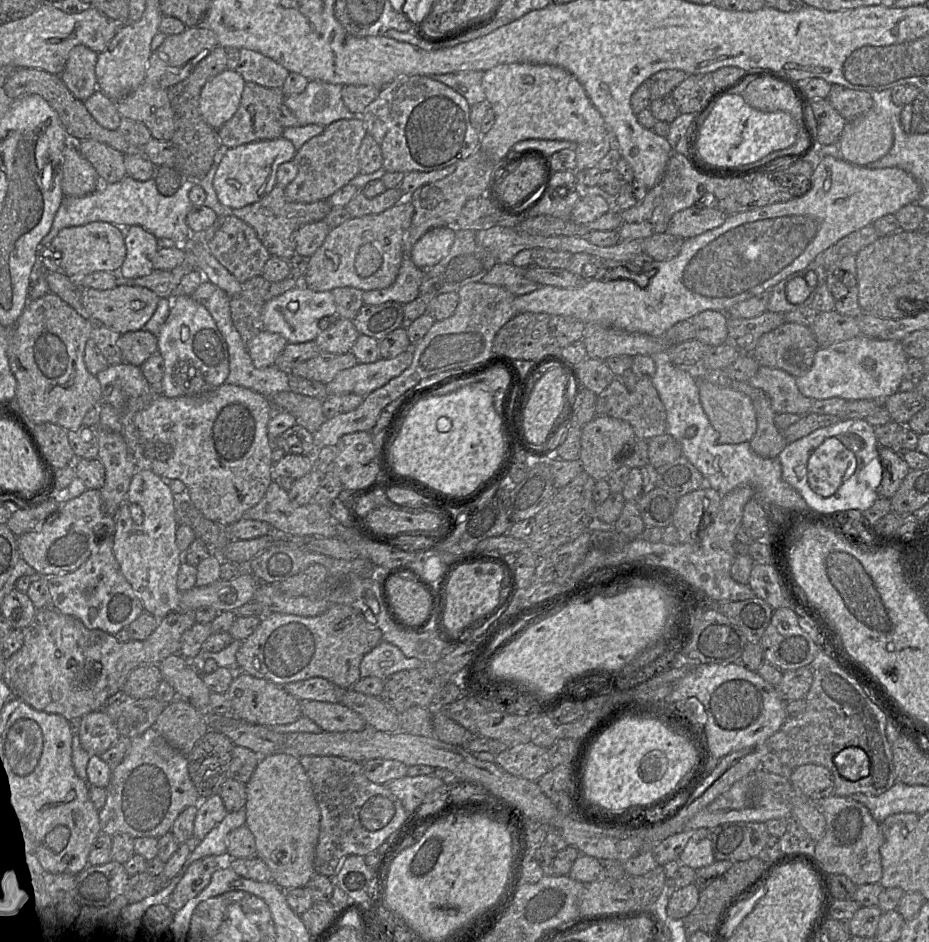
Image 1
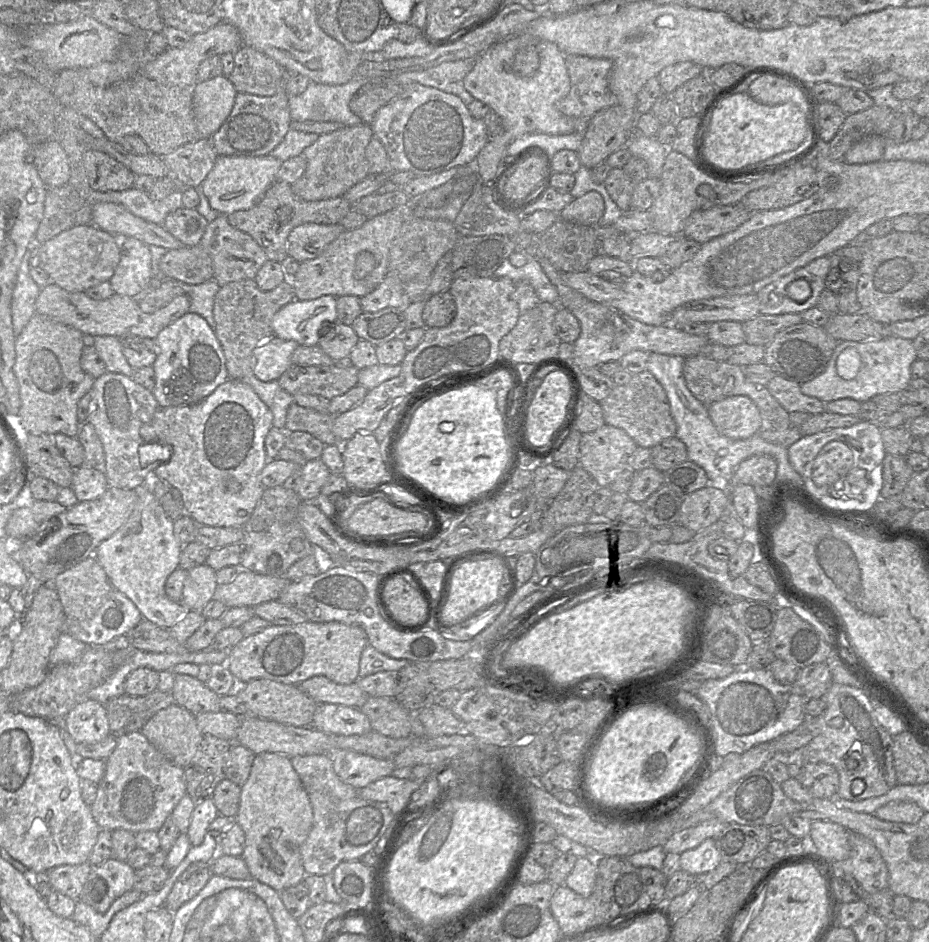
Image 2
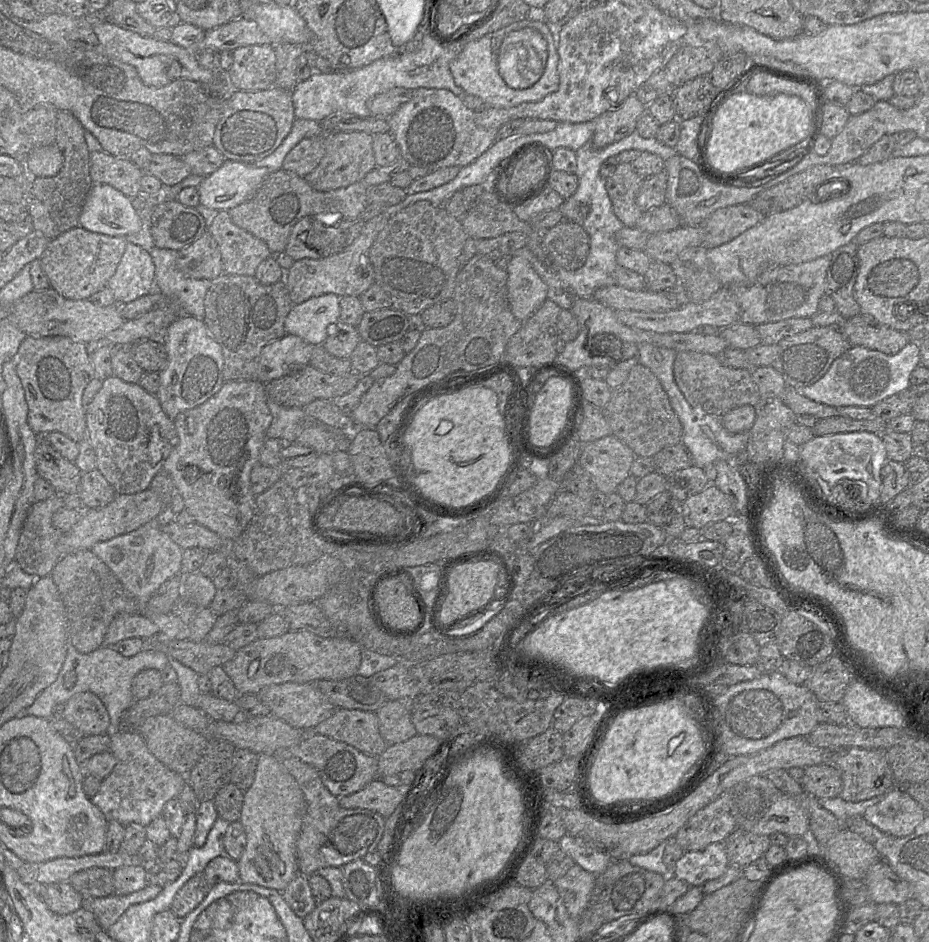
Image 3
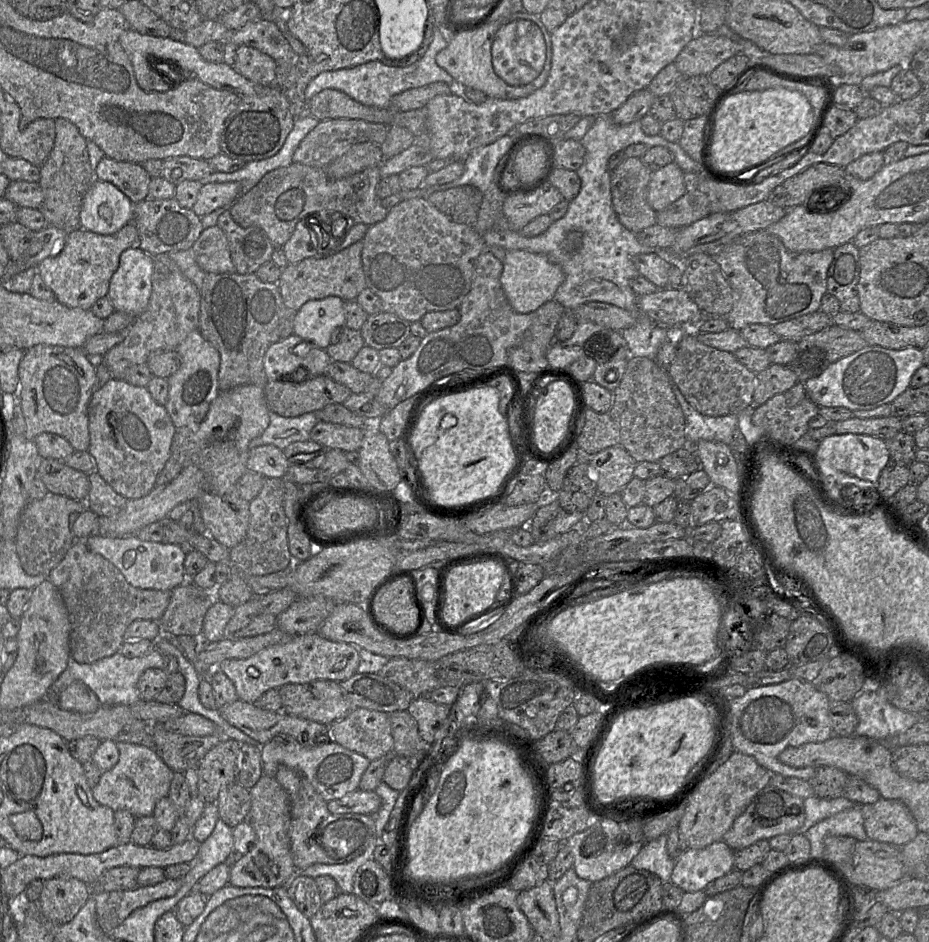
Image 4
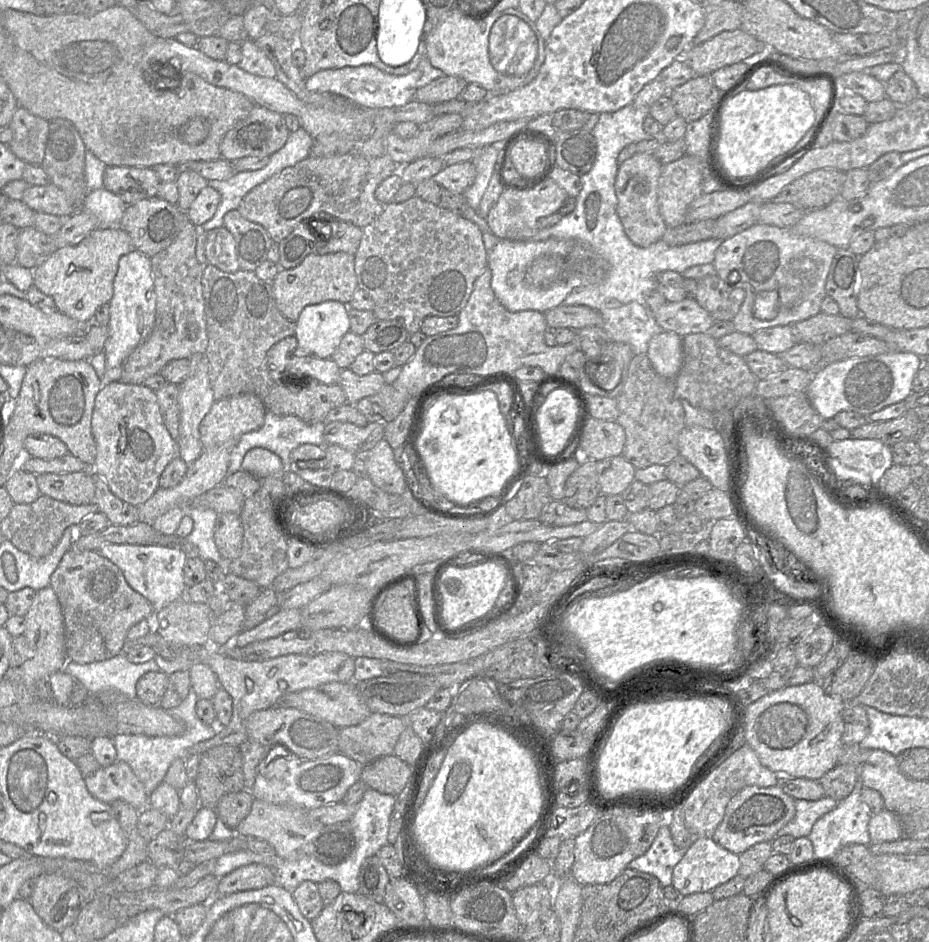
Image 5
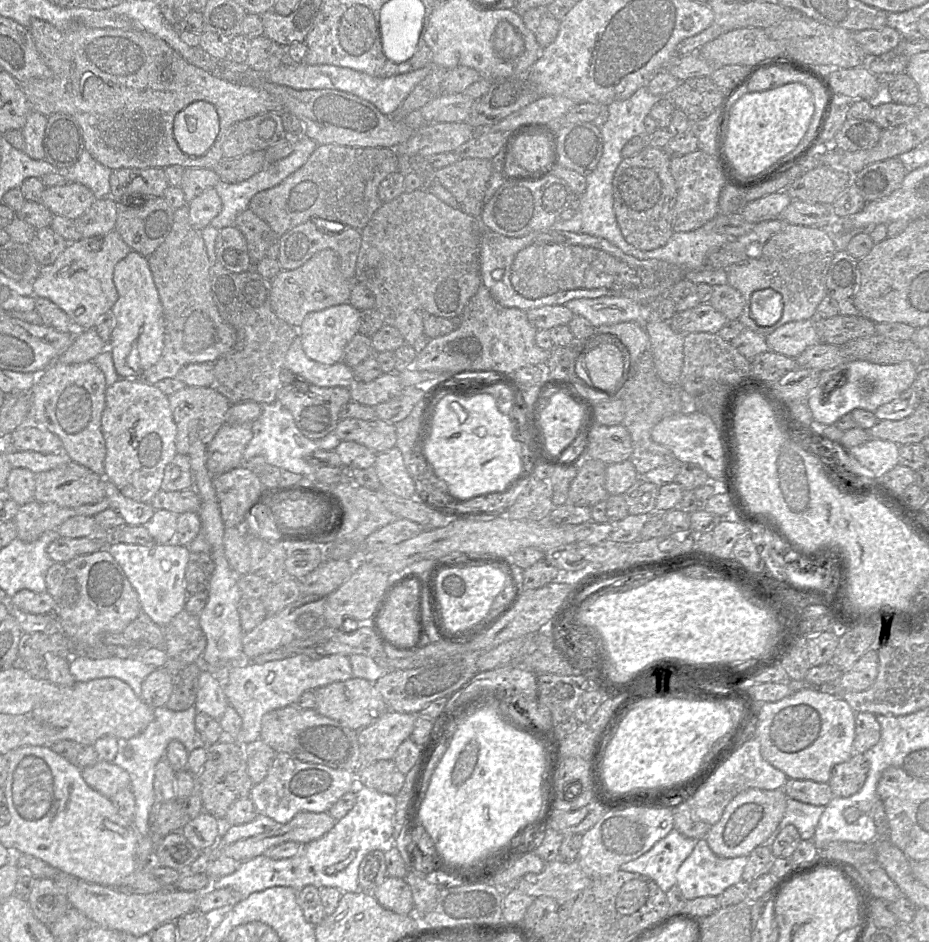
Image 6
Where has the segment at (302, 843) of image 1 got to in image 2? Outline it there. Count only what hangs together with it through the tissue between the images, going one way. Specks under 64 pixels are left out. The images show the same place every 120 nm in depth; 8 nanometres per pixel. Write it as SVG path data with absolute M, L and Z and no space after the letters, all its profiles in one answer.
M278 753L255 755L250 774L241 786L239 809L234 817L245 833L244 859L250 877L276 891L300 883L306 876L301 846L313 824L308 794L292 766L291 758Z

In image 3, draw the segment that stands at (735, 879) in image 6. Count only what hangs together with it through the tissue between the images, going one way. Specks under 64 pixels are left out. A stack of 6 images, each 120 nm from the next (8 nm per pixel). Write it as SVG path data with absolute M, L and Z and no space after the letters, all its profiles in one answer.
M715 842L704 850L685 852L671 875L689 886L702 886L705 882L720 877L729 865L724 842Z

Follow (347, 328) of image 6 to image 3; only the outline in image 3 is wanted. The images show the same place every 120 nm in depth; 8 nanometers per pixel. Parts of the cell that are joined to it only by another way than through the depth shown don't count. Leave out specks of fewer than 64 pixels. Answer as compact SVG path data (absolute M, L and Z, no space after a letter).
M327 293L295 304L284 323L286 334L294 334L314 346L321 346L328 337L327 328L340 316L340 297Z

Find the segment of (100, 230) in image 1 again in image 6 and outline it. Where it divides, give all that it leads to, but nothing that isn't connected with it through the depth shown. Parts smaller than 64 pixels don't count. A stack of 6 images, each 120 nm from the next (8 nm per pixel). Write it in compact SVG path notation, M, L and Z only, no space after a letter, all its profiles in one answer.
M116 230L68 244L51 265L42 266L33 281L33 295L52 301L69 317L76 330L95 329L99 318L111 311L118 299L113 274L115 266L132 249Z

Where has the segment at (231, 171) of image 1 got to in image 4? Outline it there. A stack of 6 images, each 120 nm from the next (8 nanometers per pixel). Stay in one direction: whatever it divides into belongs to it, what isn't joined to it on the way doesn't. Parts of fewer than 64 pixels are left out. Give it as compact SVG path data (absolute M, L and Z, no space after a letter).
M238 182L203 185L192 210L198 216L203 217L218 208L233 204L241 194L242 187Z

